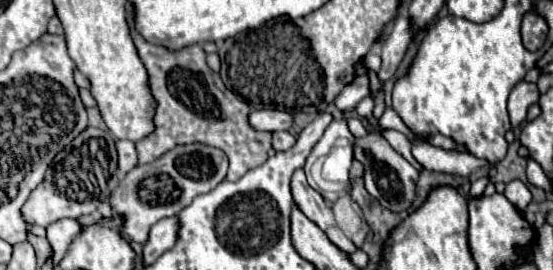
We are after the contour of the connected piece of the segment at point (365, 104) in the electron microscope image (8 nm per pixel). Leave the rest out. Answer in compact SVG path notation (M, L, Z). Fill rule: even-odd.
M365 97L365 99L355 107L355 111L357 111L357 115L365 117L371 125L376 126L377 119L373 116L373 99L371 99L371 97Z

